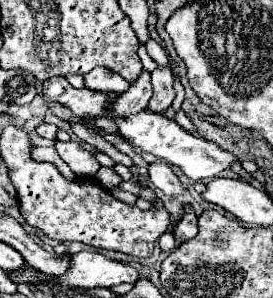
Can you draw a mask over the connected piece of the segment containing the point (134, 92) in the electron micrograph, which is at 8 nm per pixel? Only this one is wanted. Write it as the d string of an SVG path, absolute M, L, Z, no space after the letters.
M143 70L141 76L131 84L131 88L121 96L117 96L115 106L119 114L137 114L137 110L145 110L151 98L151 72Z

